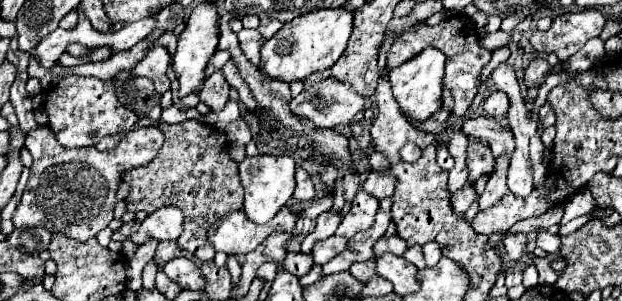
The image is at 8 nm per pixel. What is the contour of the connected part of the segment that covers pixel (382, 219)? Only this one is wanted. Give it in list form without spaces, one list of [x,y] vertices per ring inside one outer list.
[[[383,199],[383,201],[379,203],[379,211],[377,211],[377,215],[375,215],[375,223],[373,223],[369,229],[365,229],[365,231],[361,231],[361,233],[355,233],[355,235],[349,239],[345,251],[339,253],[337,257],[333,257],[333,259],[323,267],[323,273],[325,273],[325,275],[339,273],[339,271],[349,269],[351,263],[355,263],[355,261],[365,261],[367,257],[371,257],[371,255],[373,255],[373,245],[375,245],[375,241],[385,235],[389,223],[391,223],[391,199]]]

